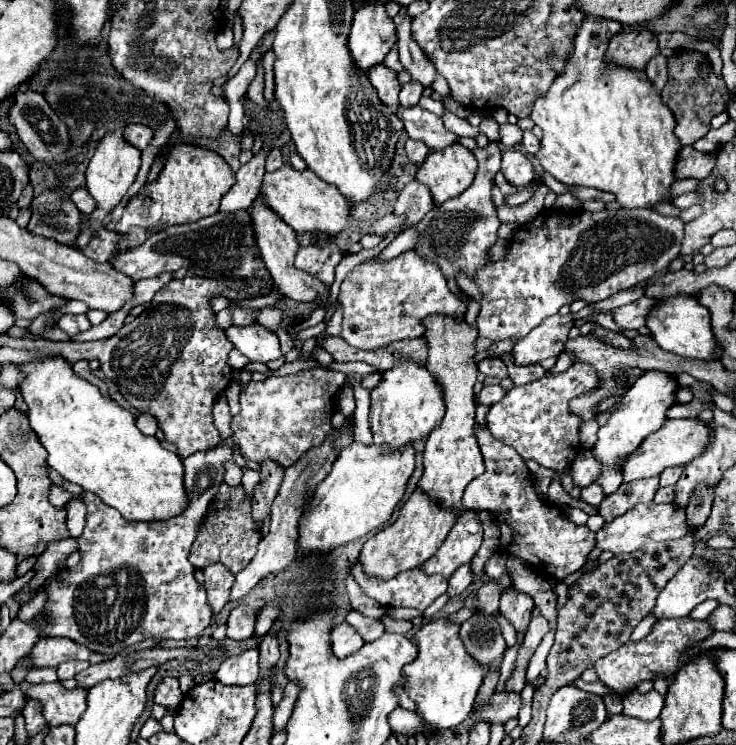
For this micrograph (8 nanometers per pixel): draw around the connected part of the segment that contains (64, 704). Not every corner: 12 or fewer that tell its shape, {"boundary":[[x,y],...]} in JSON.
{"boundary":[[61,682],[19,686],[41,702],[49,726],[75,726],[87,690],[71,692]]}

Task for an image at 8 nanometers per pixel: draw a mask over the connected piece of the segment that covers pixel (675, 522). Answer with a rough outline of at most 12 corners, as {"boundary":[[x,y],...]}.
{"boundary":[[637,504],[597,532],[597,548],[629,554],[687,534],[675,504]]}

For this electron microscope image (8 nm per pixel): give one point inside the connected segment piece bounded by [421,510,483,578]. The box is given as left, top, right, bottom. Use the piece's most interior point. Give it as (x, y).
(463, 541)

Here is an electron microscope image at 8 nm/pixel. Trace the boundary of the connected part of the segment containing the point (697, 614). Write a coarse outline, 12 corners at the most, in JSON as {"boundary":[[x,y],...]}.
{"boundary":[[706,600],[696,606],[689,616],[704,620],[714,611],[719,603]]}

